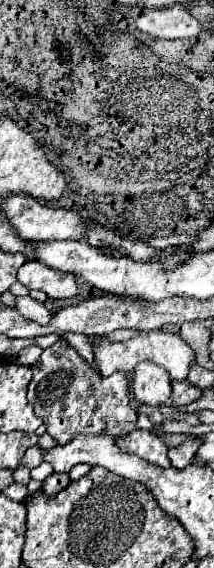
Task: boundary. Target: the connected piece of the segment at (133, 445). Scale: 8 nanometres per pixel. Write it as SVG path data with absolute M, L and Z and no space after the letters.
M135 430L129 432L127 436L121 436L115 440L115 444L129 454L137 454L147 462L153 462L161 468L169 468L171 462L167 458L167 444L163 444L161 438L151 434L149 430Z

